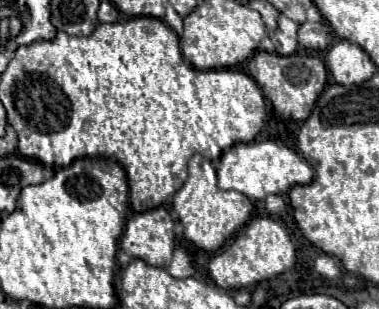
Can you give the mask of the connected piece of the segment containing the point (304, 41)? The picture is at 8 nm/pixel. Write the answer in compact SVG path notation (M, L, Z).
M305 21L305 23L299 25L297 39L299 39L301 47L323 51L329 45L329 27L325 23L321 23L321 21L319 23Z

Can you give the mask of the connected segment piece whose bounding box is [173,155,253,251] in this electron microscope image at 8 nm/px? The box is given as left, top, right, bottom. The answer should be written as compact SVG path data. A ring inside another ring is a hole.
M193 155L189 159L189 177L185 185L173 195L173 211L177 213L185 239L203 251L217 251L231 239L231 235L245 225L253 205L239 191L223 191L217 187L217 175L209 159Z

